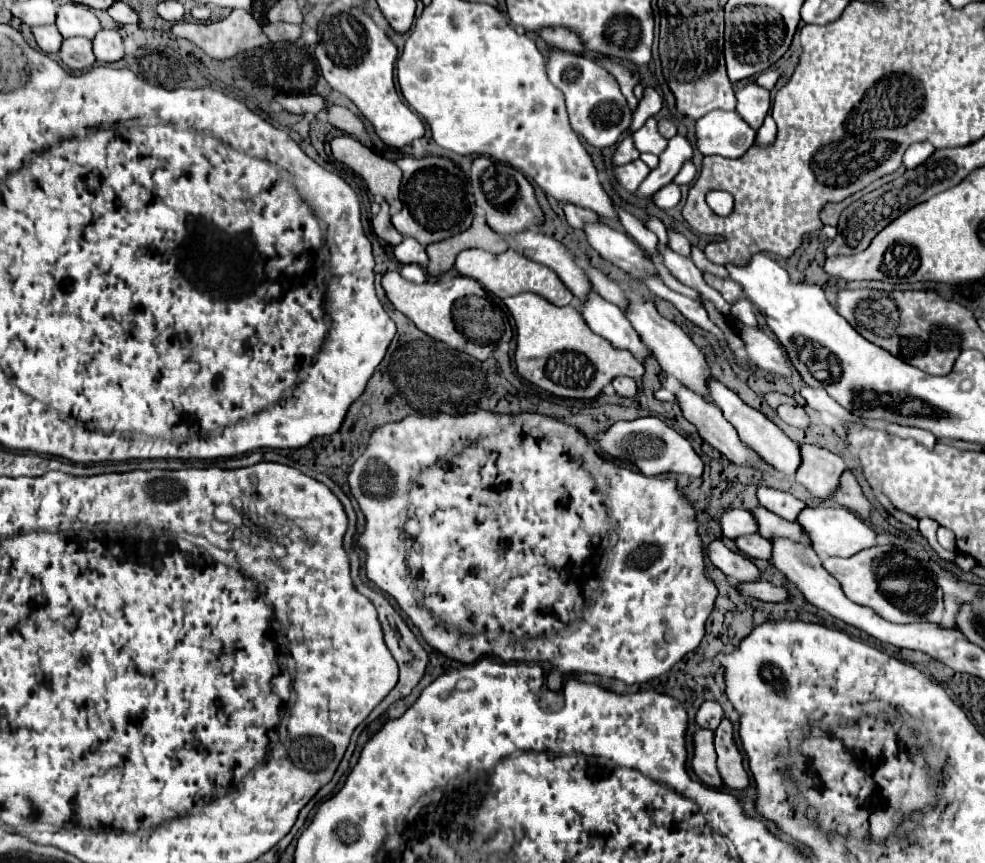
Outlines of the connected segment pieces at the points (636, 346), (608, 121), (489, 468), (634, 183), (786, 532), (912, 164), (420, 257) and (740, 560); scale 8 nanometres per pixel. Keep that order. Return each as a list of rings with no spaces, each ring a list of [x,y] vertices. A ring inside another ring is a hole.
[[[591,292],[587,302],[573,302],[577,310],[587,320],[589,328],[609,340],[615,348],[629,350],[633,354],[651,356],[651,350],[639,340],[639,334],[631,328],[631,322],[623,314],[623,310],[607,300],[603,300],[599,294]]]
[[[553,50],[547,62],[547,76],[565,96],[571,128],[579,136],[583,136],[591,146],[597,146],[597,148],[615,146],[621,134],[629,130],[633,112],[627,106],[617,80],[595,60],[587,58],[585,54]]]
[[[482,408],[473,409],[463,416],[405,416],[399,422],[389,422],[373,430],[365,452],[351,466],[349,488],[361,512],[365,514],[365,528],[357,536],[357,546],[363,546],[365,550],[367,580],[385,594],[393,596],[401,610],[419,628],[427,644],[451,660],[471,664],[477,658],[493,654],[503,662],[549,662],[551,666],[557,666],[559,684],[561,678],[571,672],[591,672],[607,678],[617,678],[625,684],[641,684],[669,672],[687,652],[695,650],[705,636],[705,622],[713,610],[717,586],[705,574],[705,546],[701,536],[697,534],[697,512],[693,502],[689,502],[689,498],[677,488],[677,480],[673,476],[649,478],[635,468],[621,466],[609,458],[603,458],[589,442],[581,438],[581,432],[575,426],[569,426],[557,418],[527,412],[493,414]],[[597,564],[605,566],[601,580],[603,590],[599,600],[593,606],[585,608],[581,594],[581,576],[585,576],[589,568]]]
[[[635,160],[635,162],[629,162],[625,166],[619,166],[615,170],[615,178],[619,180],[619,184],[627,190],[627,192],[635,192],[639,188],[639,184],[647,178],[649,174],[649,166],[643,162],[643,160]]]
[[[755,508],[751,510],[753,516],[757,518],[759,522],[759,534],[767,540],[775,540],[775,536],[779,538],[789,538],[789,540],[795,540],[797,544],[807,544],[807,536],[803,536],[803,530],[799,528],[799,524],[795,522],[787,522],[779,516],[775,516],[773,512],[765,510],[765,508]]]
[[[915,142],[915,144],[911,144],[911,146],[907,148],[907,152],[905,152],[905,156],[903,156],[903,164],[905,164],[905,168],[917,168],[917,166],[923,164],[933,152],[935,152],[933,144],[929,144],[929,142]]]
[[[405,238],[399,246],[395,246],[395,258],[401,264],[427,264],[427,254],[425,248],[415,240],[415,238]]]
[[[715,540],[707,546],[707,556],[731,580],[739,580],[739,582],[761,580],[761,570],[743,554],[731,552],[721,540]]]

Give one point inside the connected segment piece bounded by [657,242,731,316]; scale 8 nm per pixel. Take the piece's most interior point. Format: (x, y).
(682, 268)

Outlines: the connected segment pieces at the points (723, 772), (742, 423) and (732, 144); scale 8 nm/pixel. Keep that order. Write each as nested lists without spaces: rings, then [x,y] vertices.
[[[723,718],[715,730],[715,752],[723,786],[731,790],[747,788],[749,778],[741,764],[741,754],[733,742],[733,726],[727,718]]]
[[[713,380],[713,382],[709,384],[709,390],[711,390],[713,402],[721,408],[723,416],[727,418],[727,422],[733,424],[733,428],[735,428],[737,434],[743,438],[743,442],[745,442],[747,446],[751,446],[769,466],[773,466],[773,470],[775,470],[777,474],[795,476],[797,464],[799,464],[799,446],[797,446],[781,428],[777,428],[767,416],[763,416],[759,410],[747,406],[733,390],[725,388],[719,380]]]
[[[715,110],[695,122],[697,148],[703,156],[719,154],[725,158],[743,156],[755,142],[755,130],[737,114]]]

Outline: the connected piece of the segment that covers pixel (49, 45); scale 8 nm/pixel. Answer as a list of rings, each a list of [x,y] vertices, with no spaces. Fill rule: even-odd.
[[[53,24],[51,26],[35,26],[31,30],[33,30],[33,36],[35,36],[35,40],[43,52],[47,52],[47,54],[59,52],[63,36],[59,34],[59,30]]]

